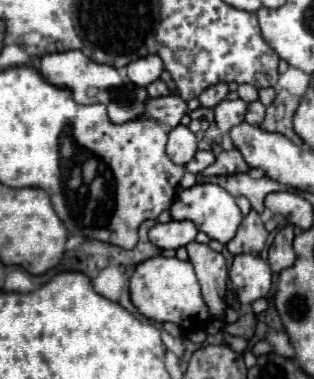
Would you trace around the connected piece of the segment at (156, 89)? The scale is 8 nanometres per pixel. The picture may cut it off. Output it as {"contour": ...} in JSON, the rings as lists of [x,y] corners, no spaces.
{"contour":[[[156,80],[156,82],[152,82],[146,90],[150,92],[152,98],[160,98],[160,96],[168,96],[168,94],[170,94],[170,88],[166,86],[164,80]]]}

